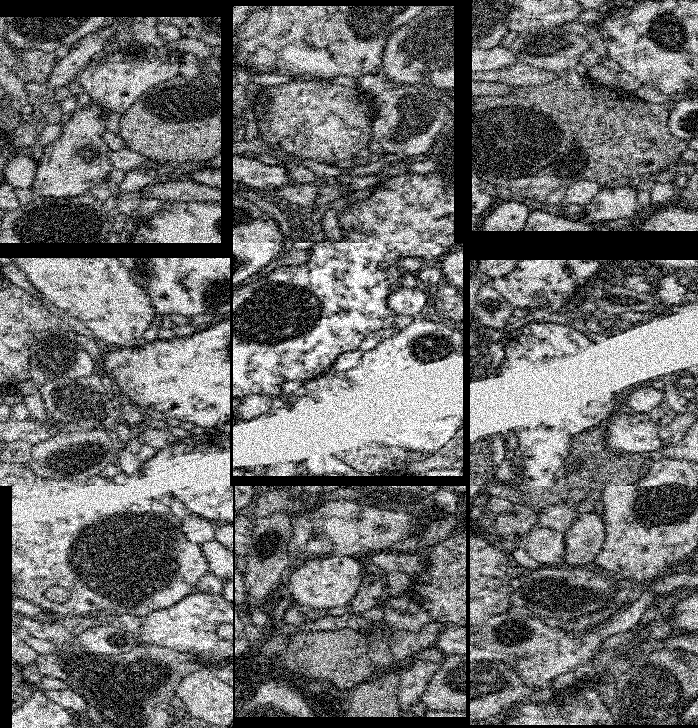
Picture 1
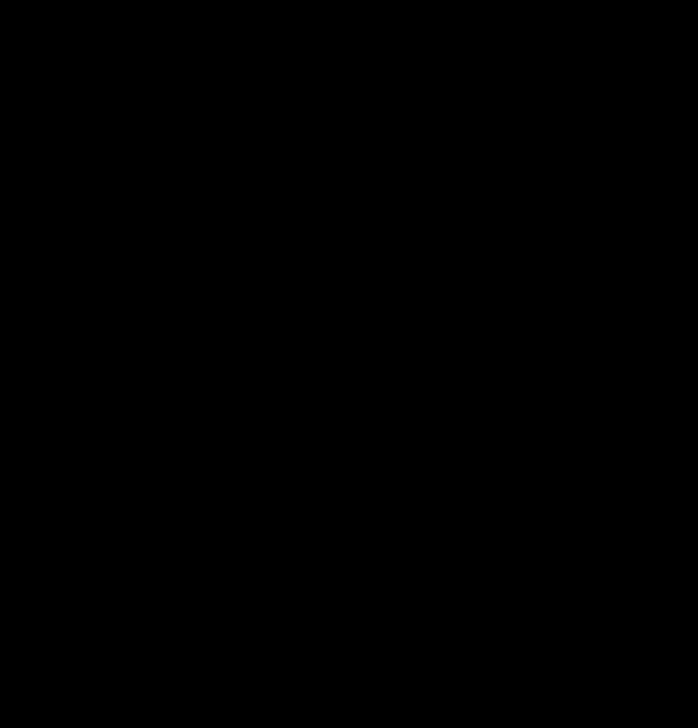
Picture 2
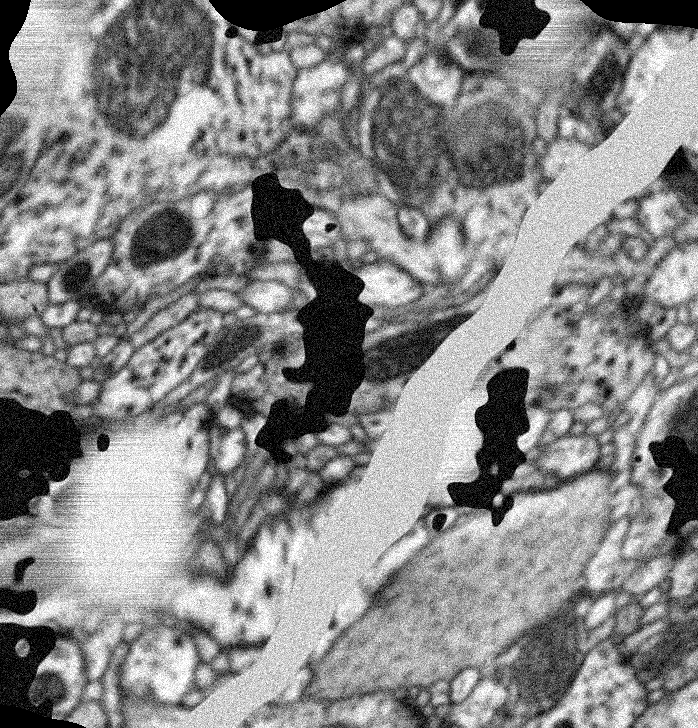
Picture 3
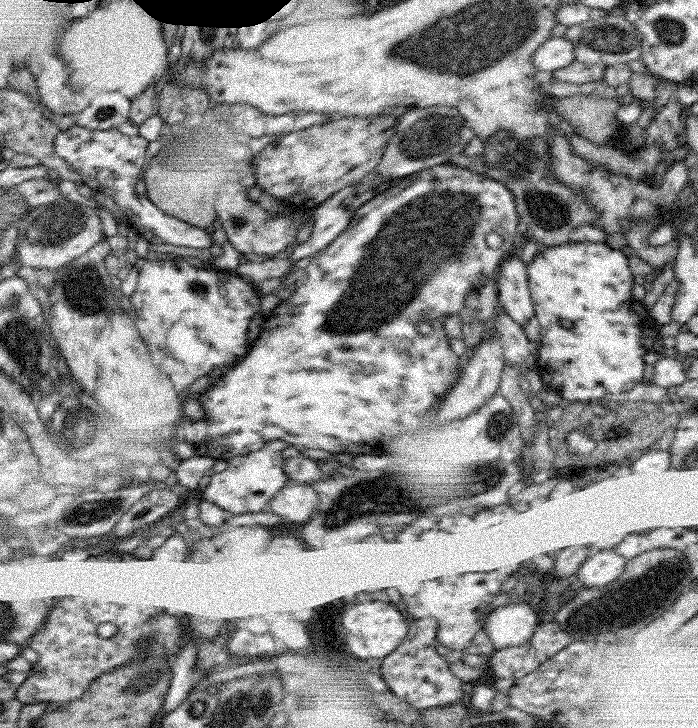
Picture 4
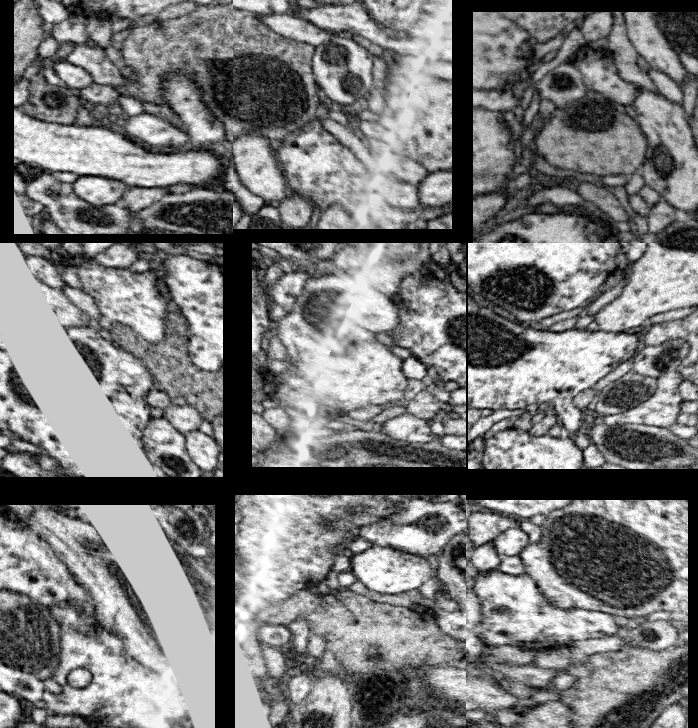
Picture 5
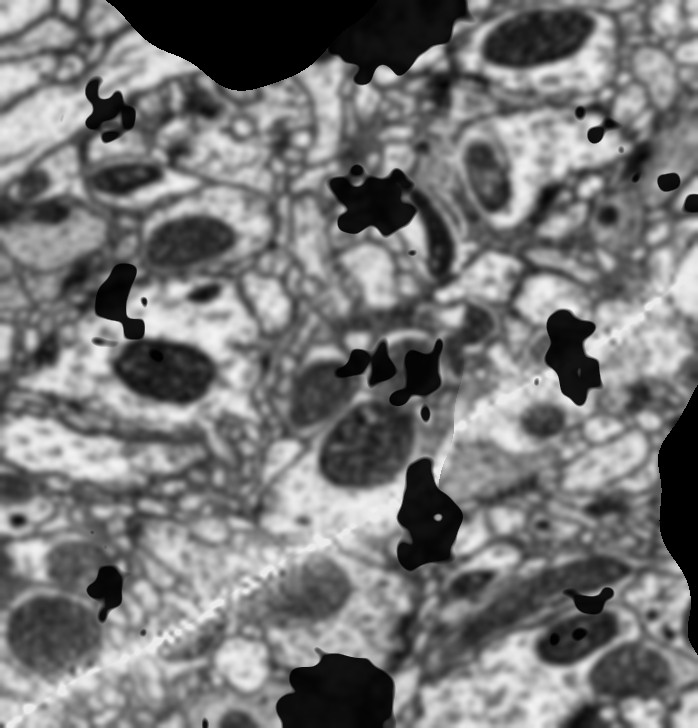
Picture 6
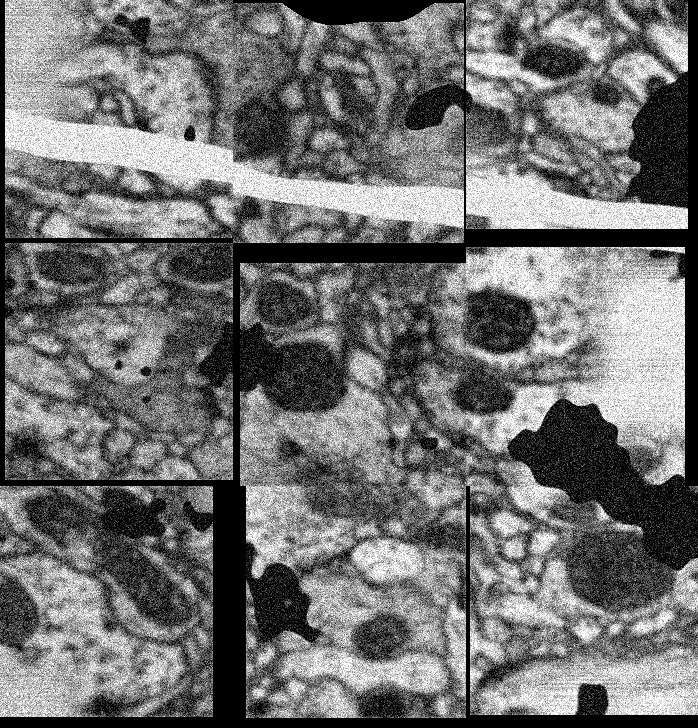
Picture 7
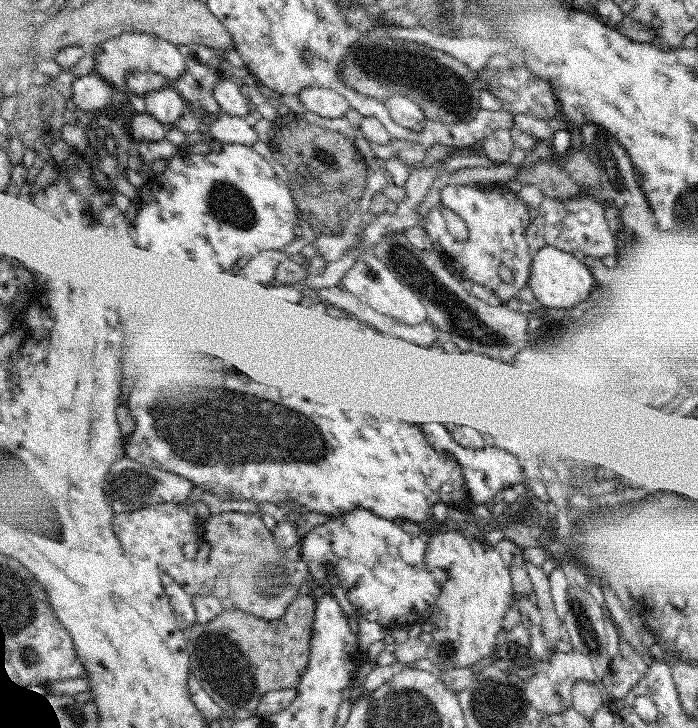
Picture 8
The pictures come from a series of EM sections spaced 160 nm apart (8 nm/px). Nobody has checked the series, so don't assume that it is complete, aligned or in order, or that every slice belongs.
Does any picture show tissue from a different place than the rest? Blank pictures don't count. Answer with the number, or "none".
3

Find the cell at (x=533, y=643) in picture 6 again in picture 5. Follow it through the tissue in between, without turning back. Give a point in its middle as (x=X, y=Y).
(x=120, y=694)

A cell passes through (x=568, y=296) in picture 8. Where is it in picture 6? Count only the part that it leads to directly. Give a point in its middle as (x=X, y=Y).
(x=248, y=666)

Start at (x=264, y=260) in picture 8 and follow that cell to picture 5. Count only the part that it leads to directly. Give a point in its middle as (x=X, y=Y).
(x=255, y=167)

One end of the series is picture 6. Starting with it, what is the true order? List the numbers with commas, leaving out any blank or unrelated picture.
6, 7, 5, 1, 4, 8

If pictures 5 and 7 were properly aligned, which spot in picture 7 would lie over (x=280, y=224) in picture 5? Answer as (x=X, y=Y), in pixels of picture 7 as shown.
(x=282, y=292)

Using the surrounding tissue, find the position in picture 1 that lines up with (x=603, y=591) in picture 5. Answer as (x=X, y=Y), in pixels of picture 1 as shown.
(x=135, y=596)

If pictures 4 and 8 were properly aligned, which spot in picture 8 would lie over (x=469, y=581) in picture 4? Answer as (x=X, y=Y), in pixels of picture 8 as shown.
(x=479, y=232)

